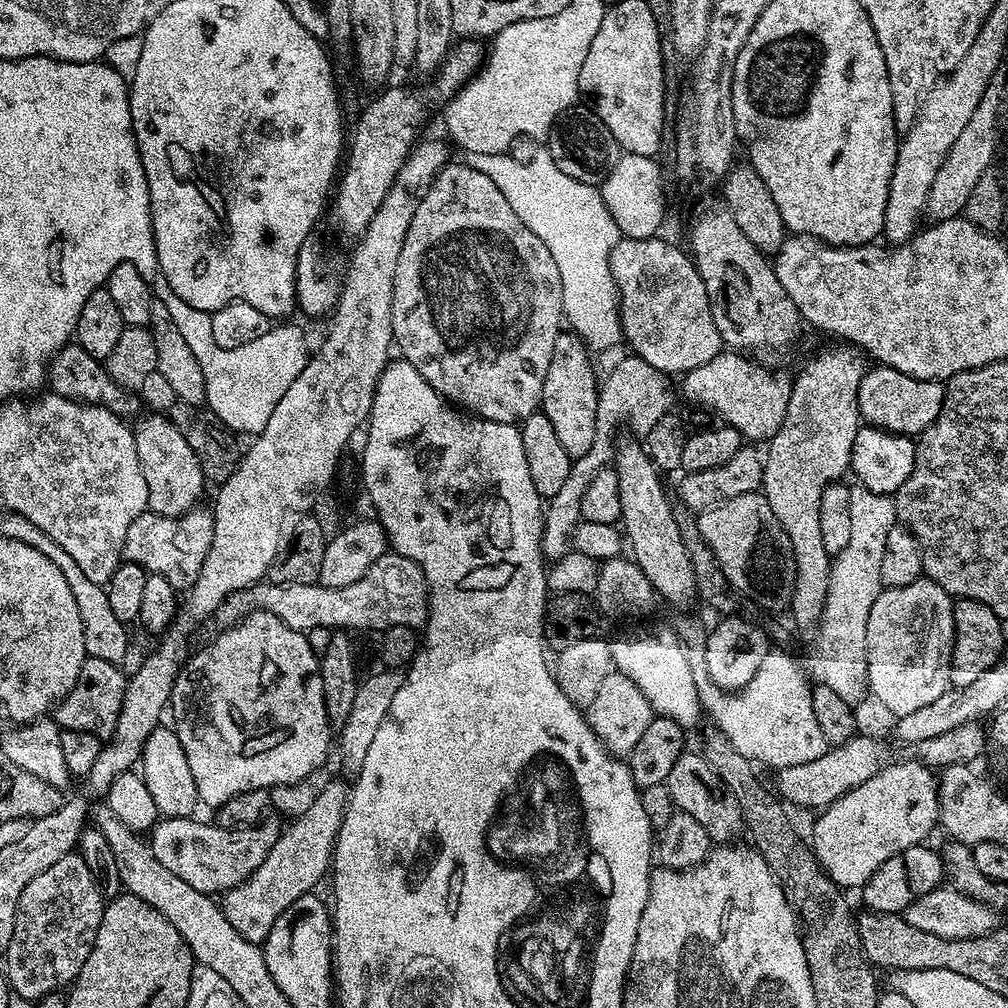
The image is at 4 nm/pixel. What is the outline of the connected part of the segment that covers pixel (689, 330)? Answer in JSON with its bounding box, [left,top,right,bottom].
[609,236,724,374]

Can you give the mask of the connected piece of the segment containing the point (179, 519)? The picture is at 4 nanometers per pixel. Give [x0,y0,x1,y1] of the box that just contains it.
[123,507,214,590]

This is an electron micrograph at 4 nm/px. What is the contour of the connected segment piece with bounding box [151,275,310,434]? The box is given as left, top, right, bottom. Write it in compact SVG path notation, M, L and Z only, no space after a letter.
M162 275L151 281L151 286L154 296L162 300L170 318L178 326L183 341L190 346L191 353L202 368L207 411L225 429L233 428L228 429L233 433L259 434L266 422L270 422L274 406L282 402L282 394L290 390L290 382L294 382L294 378L298 378L308 364L310 347L304 341L303 330L296 324L288 324L285 328L272 326L266 334L262 334L262 338L254 338L254 342L246 342L246 346L226 350L220 348L210 334L209 313L186 306L186 302L182 302L182 298L170 290L170 282L166 282Z

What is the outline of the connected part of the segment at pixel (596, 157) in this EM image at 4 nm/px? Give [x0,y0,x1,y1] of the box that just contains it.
[546,107,622,185]

